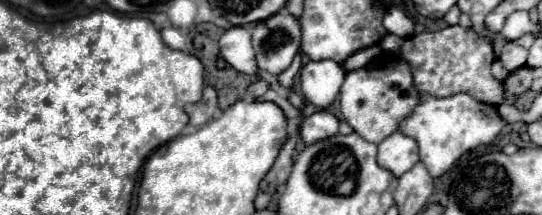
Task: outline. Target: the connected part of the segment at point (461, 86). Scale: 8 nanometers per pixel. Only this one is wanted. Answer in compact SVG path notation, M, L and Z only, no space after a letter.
M454 25L434 33L428 31L412 35L404 41L398 57L406 59L412 65L414 85L420 93L432 97L450 97L456 93L468 93L476 101L488 105L500 105L504 99L502 83L494 79L490 71L494 61L490 39L478 37L474 29L464 29L460 25Z

